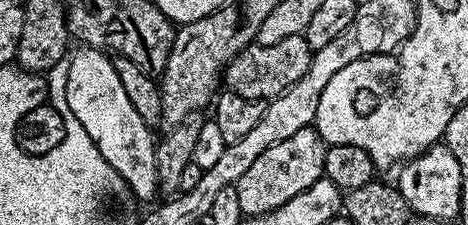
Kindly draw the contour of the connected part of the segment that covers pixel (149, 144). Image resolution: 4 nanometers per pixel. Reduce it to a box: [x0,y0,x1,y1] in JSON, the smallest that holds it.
[66,46,159,201]

